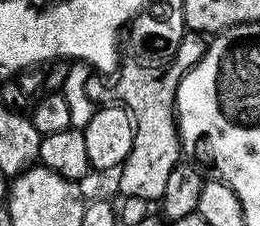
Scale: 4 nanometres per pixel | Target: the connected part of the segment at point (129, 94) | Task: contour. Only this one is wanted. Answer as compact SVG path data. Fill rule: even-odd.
M187 30L186 35L180 41L180 49L176 49L176 57L166 67L145 67L135 61L127 58L119 66L114 79L114 95L119 104L129 111L134 118L134 140L132 141L132 153L122 163L118 175L118 187L123 192L125 198L140 197L147 201L161 200L164 193L164 185L168 185L168 173L180 162L180 144L178 141L178 120L176 118L176 108L174 98L176 89L180 81L186 76L186 71L192 69L200 61L200 57L206 51L207 40L199 32Z

